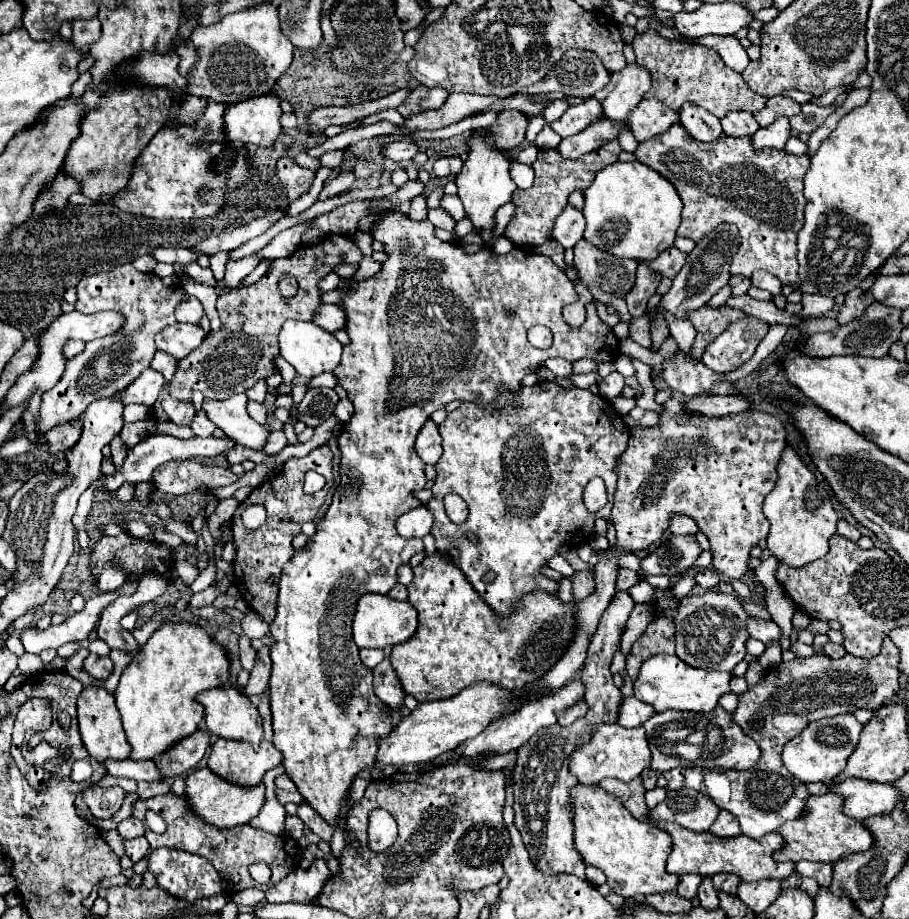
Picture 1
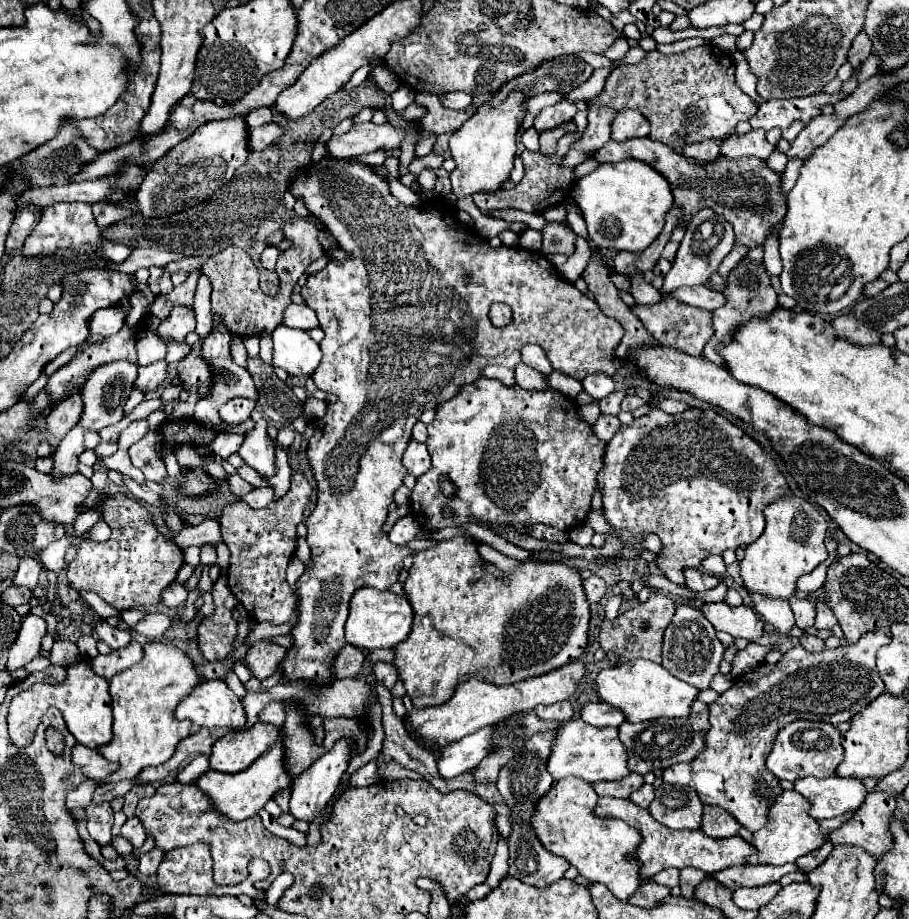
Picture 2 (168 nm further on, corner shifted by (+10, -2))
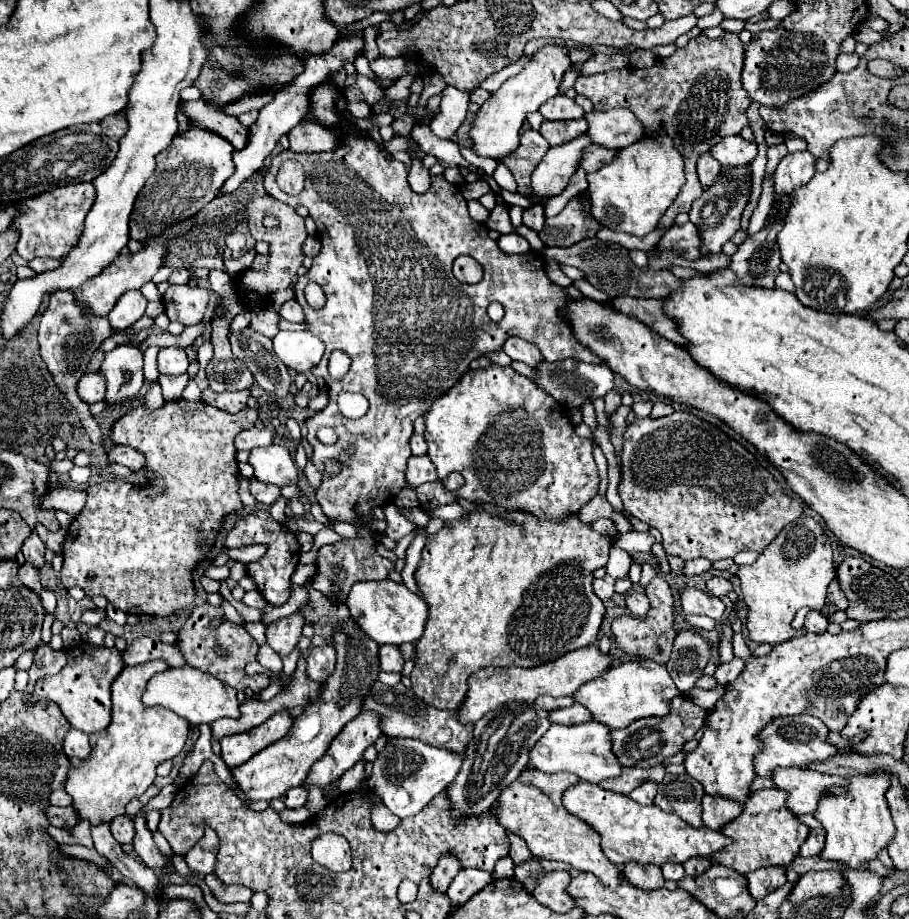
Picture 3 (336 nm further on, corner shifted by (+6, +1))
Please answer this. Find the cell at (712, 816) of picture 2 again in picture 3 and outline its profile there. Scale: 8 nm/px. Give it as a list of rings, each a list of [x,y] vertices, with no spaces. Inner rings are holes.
[[[704,796],[702,800],[702,822],[706,828],[712,830],[722,830],[728,822],[732,822],[740,812],[742,804],[740,802],[730,802],[728,798],[714,798],[714,796]]]

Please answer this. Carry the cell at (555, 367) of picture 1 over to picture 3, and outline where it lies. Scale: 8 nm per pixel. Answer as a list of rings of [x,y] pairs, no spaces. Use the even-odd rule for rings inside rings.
[[[508,338],[506,344],[504,344],[504,352],[512,358],[512,360],[518,360],[518,362],[526,362],[530,366],[538,366],[544,358],[540,354],[540,350],[526,342],[526,340],[520,340],[520,338]]]

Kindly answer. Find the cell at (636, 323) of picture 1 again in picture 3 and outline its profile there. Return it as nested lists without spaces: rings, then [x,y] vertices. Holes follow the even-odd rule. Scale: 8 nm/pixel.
[[[616,390],[608,392],[608,394],[604,396],[604,400],[606,400],[606,416],[612,416],[612,414],[616,412],[616,408],[622,404],[622,396],[620,396]]]

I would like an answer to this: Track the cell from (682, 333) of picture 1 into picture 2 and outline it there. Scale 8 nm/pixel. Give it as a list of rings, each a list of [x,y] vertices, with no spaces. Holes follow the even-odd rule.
[[[644,273],[630,275],[630,293],[638,305],[644,305],[644,303],[654,305],[658,303],[658,299],[662,299],[662,293],[644,279]]]

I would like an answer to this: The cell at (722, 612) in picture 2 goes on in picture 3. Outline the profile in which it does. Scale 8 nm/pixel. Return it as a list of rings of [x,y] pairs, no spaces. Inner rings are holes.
[[[686,588],[680,596],[680,602],[682,602],[684,614],[710,616],[714,620],[722,620],[726,612],[726,604],[720,598],[710,596],[708,592],[702,592],[696,588]]]

